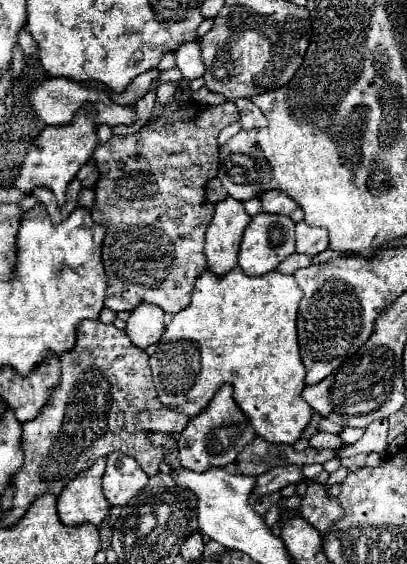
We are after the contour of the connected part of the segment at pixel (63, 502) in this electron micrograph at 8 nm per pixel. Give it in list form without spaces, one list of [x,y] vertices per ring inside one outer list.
[[[98,459],[92,469],[78,475],[74,483],[68,483],[64,495],[58,499],[58,515],[64,525],[90,523],[98,527],[110,513],[110,503],[102,493],[102,475],[106,459]]]

